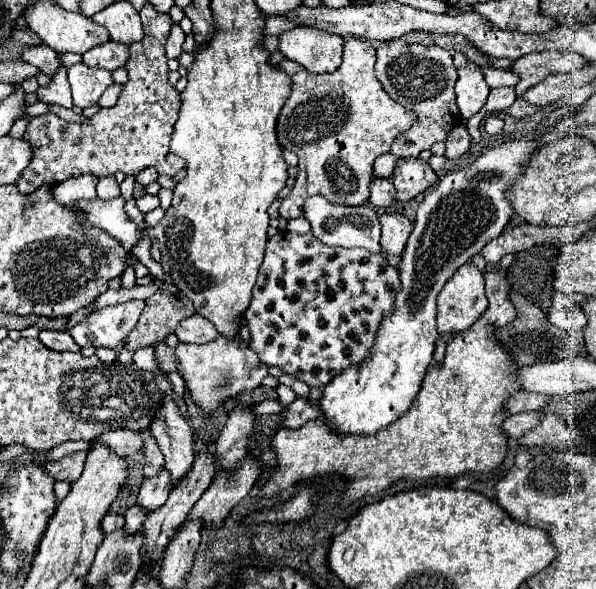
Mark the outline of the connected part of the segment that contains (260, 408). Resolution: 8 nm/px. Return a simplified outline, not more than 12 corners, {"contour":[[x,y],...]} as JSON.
{"contour":[[265,400],[251,412],[255,416],[279,414],[279,400]]}

